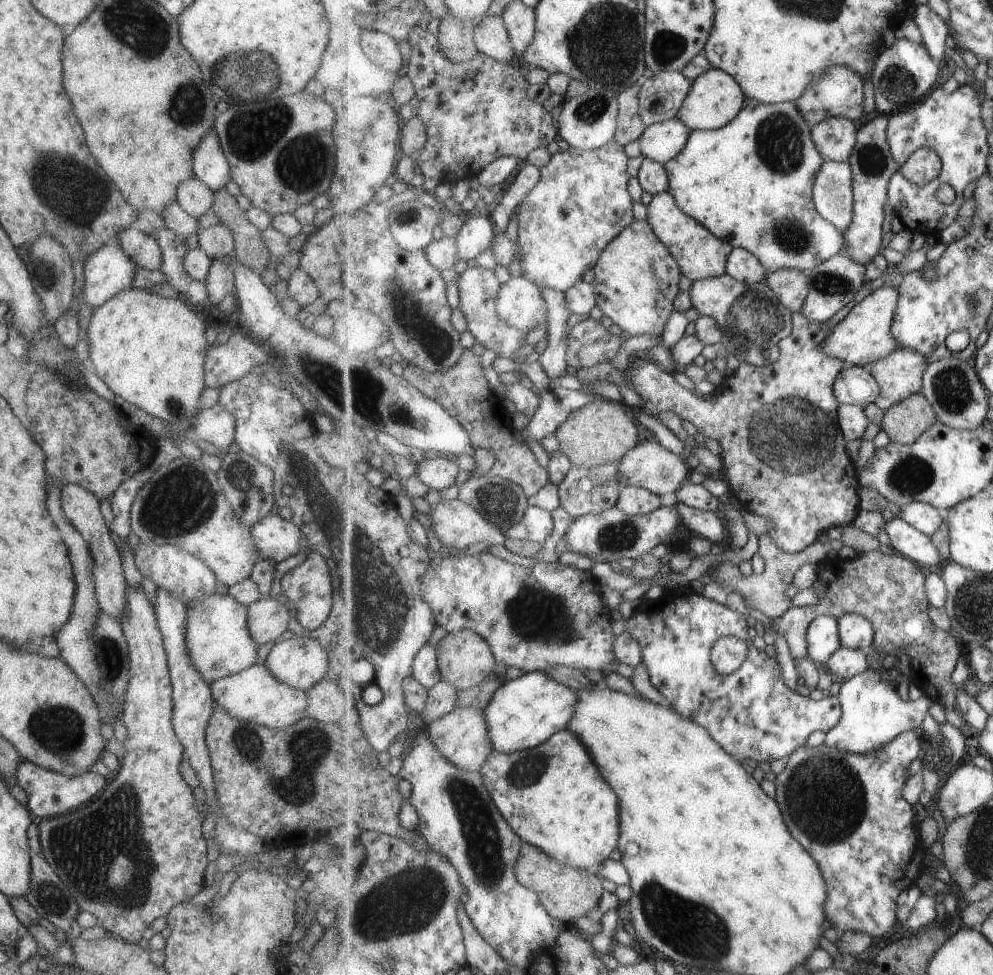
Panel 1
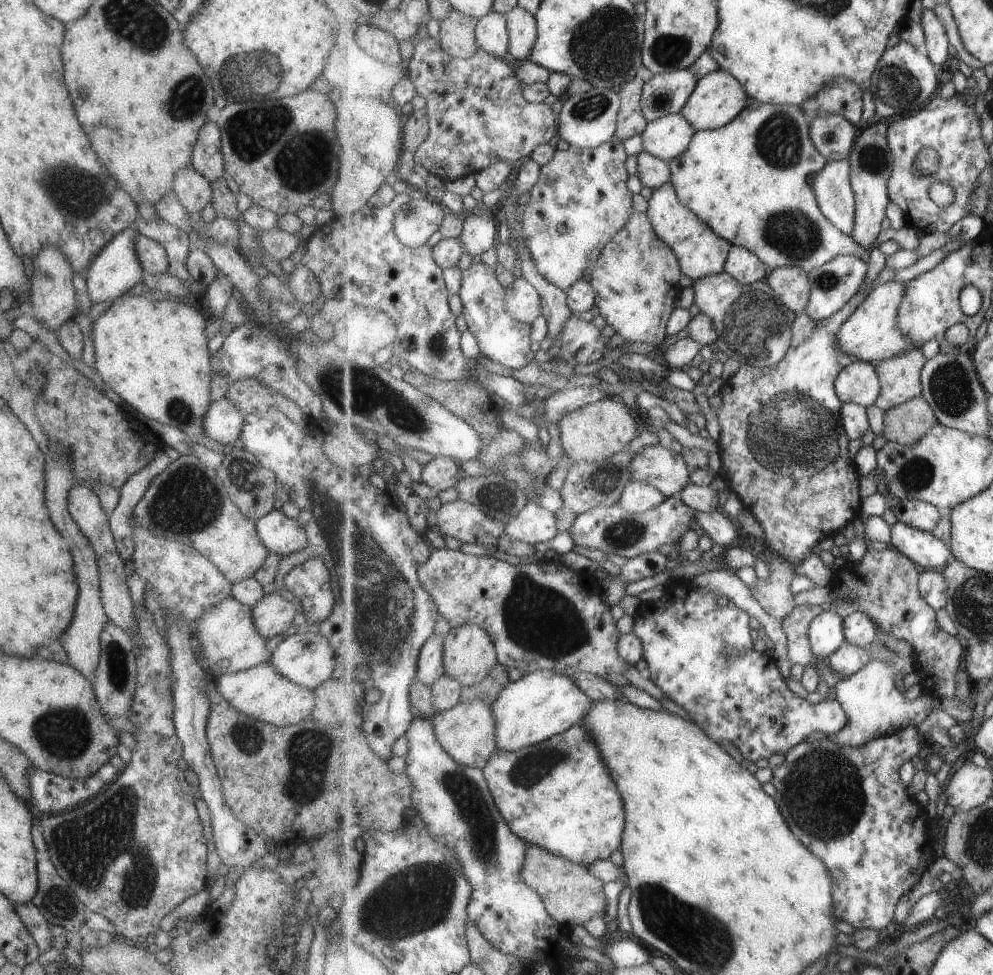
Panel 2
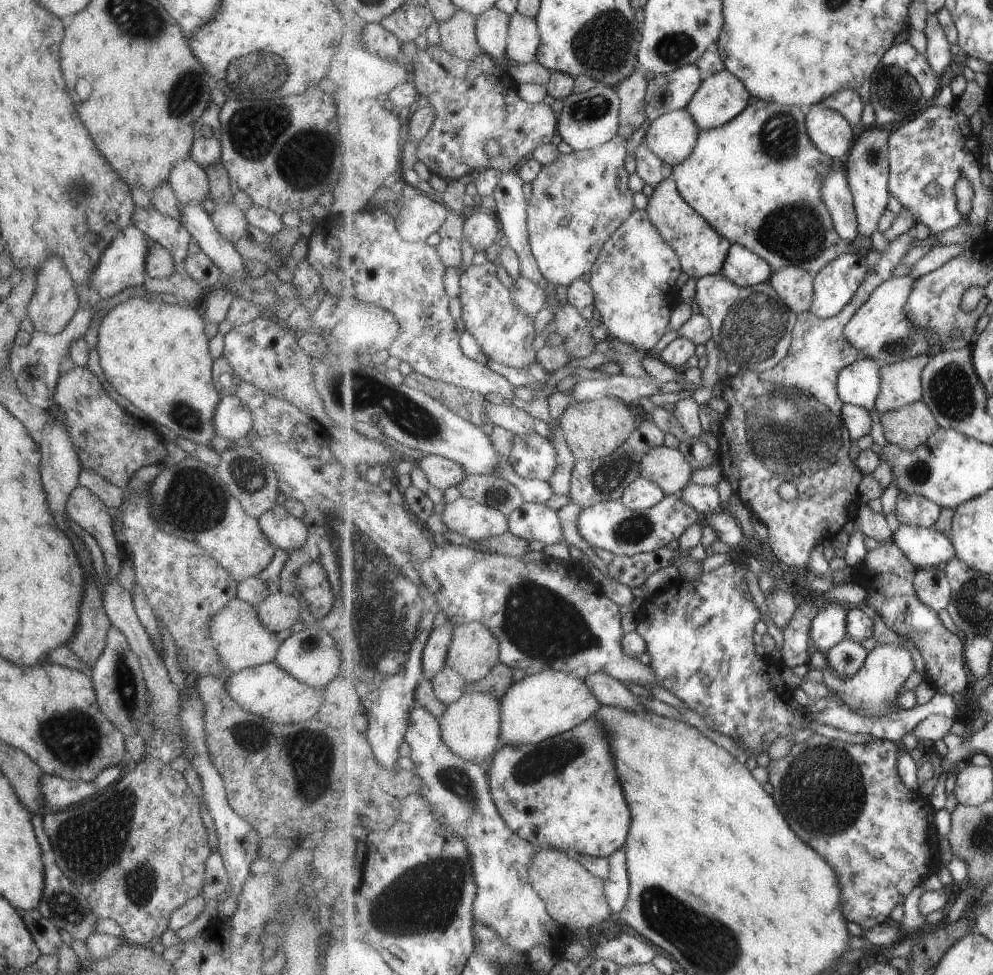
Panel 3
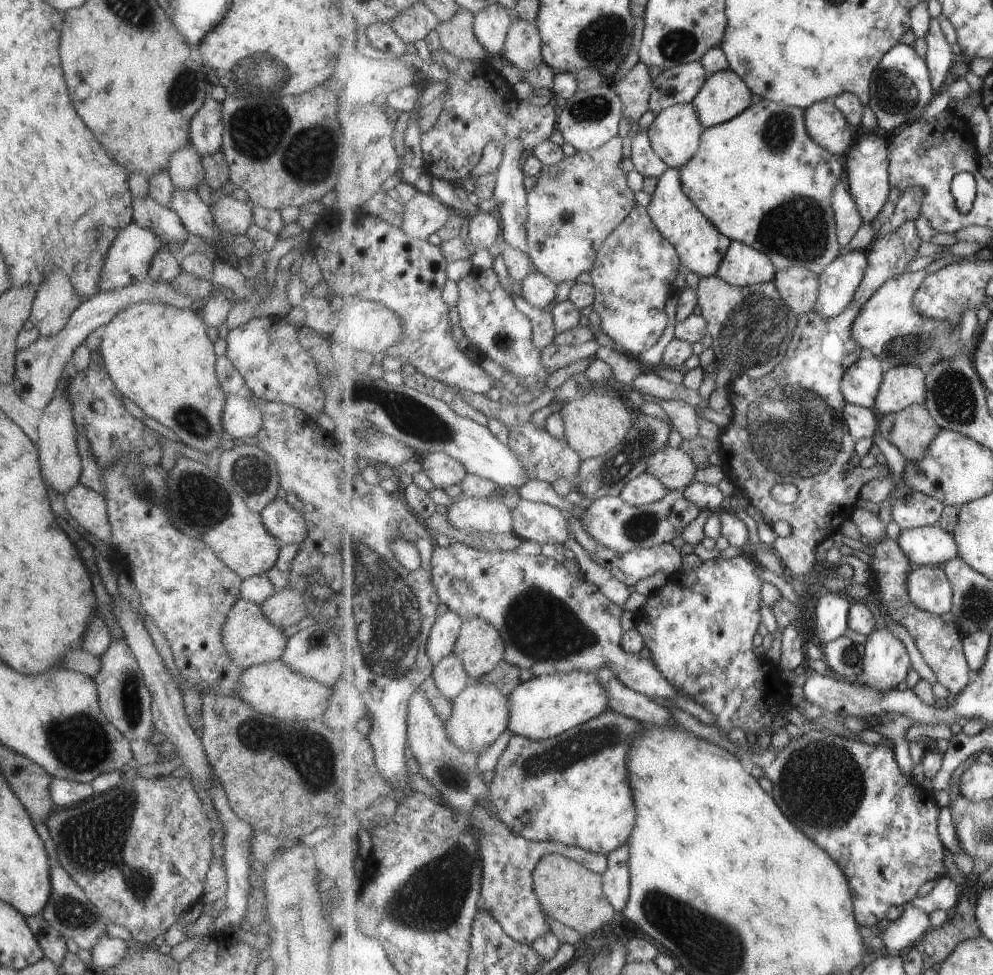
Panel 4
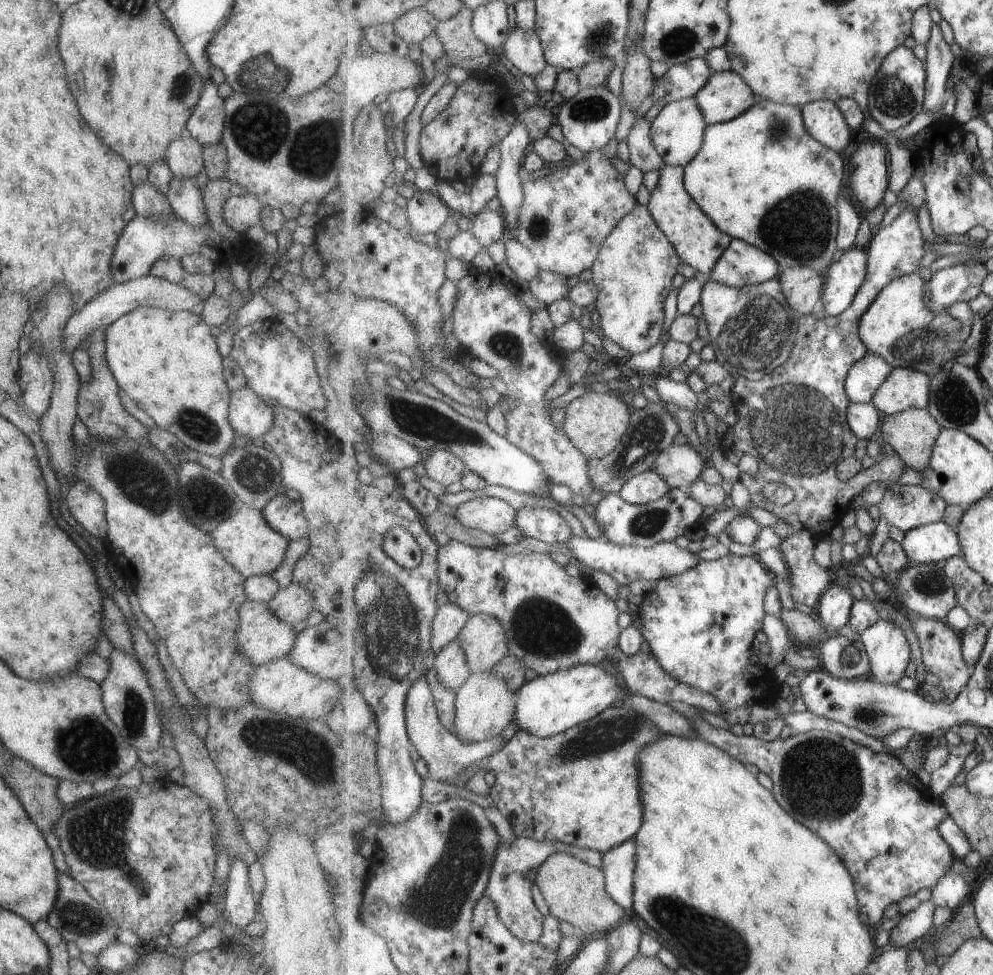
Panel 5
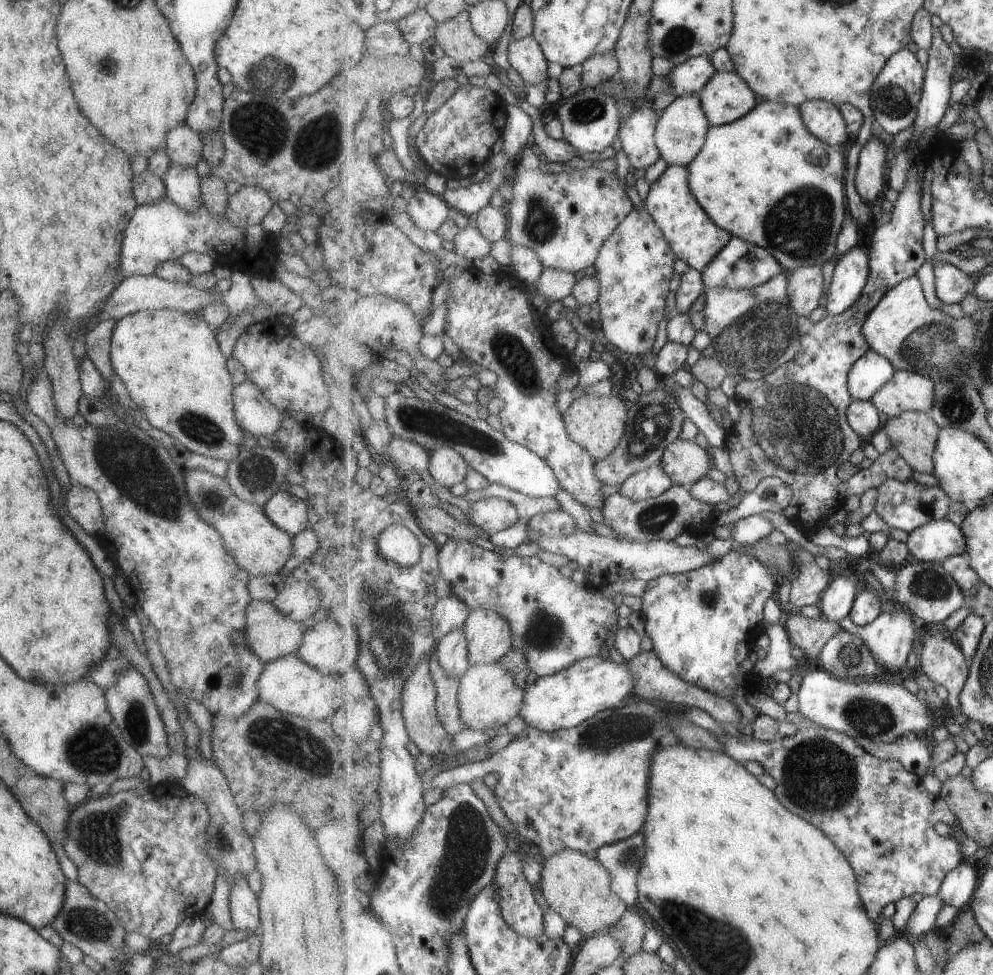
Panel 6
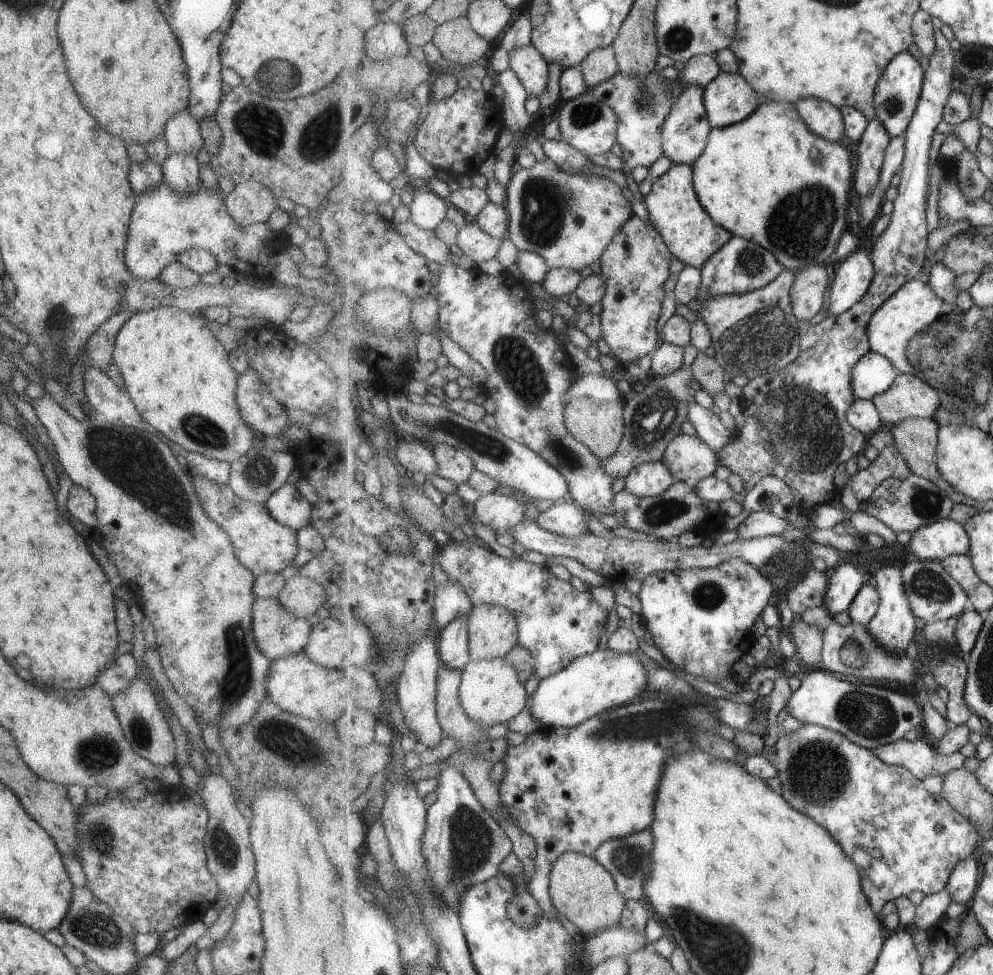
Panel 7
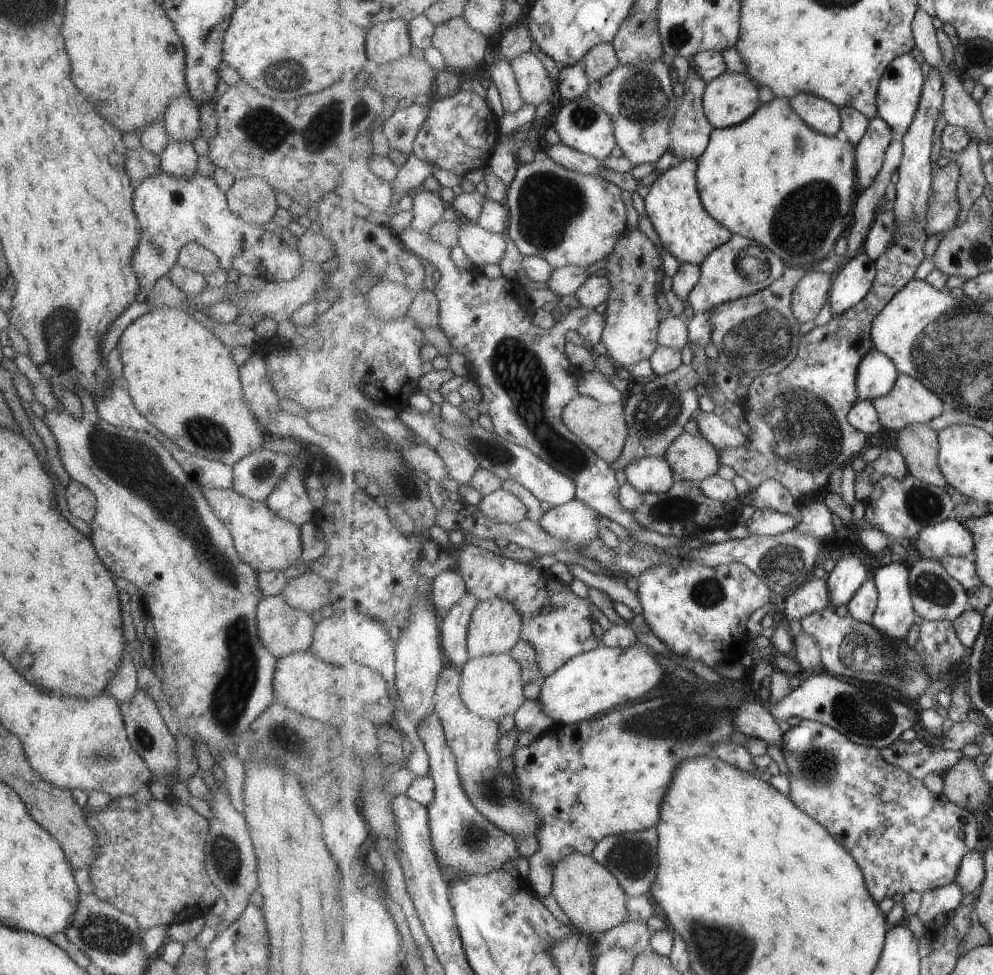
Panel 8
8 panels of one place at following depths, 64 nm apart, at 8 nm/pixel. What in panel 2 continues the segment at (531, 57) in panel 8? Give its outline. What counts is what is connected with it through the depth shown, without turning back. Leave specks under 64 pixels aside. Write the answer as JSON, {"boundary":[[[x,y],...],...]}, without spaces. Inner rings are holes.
{"boundary":[[[515,6],[507,16],[510,34],[509,53],[514,58],[526,61],[531,56],[533,44],[537,42],[538,24],[536,14],[521,6]]]}

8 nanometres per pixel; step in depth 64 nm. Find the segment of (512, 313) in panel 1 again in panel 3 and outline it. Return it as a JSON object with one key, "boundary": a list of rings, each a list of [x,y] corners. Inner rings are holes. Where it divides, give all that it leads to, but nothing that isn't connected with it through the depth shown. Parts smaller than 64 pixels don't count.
{"boundary":[[[520,277],[512,290],[512,298],[516,306],[527,315],[536,315],[548,304],[549,294],[543,283]]]}

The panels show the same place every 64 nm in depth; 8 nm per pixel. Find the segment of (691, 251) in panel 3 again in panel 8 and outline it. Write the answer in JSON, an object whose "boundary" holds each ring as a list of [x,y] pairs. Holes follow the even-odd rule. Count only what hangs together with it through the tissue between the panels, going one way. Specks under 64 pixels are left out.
{"boundary":[[[684,160],[677,166],[673,165],[653,182],[644,202],[664,249],[681,263],[701,266],[713,250],[734,237],[734,232],[713,218],[703,204],[698,187],[698,168],[697,160]]]}

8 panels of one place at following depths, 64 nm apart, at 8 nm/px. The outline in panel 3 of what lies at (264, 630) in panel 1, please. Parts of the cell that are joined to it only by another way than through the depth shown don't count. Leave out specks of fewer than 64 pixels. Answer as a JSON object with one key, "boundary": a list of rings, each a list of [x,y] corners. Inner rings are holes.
{"boundary":[[[277,591],[269,593],[255,606],[259,622],[273,634],[293,626],[299,619],[302,603],[293,592]]]}

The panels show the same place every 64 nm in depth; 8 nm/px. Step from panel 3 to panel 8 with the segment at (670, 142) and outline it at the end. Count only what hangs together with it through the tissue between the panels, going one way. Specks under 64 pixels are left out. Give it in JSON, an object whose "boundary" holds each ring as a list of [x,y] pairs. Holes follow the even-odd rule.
{"boundary":[[[689,68],[673,124],[670,151],[682,160],[697,160],[706,150],[714,126],[704,110],[705,82],[697,68]]]}

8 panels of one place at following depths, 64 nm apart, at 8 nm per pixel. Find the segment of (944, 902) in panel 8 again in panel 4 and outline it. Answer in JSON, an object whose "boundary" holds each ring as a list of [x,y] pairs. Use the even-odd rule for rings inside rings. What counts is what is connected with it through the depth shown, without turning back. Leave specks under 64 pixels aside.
{"boundary":[[[908,903],[901,917],[888,922],[885,931],[877,936],[881,937],[889,955],[902,955],[913,946],[915,940],[922,938],[931,929],[931,916]]]}

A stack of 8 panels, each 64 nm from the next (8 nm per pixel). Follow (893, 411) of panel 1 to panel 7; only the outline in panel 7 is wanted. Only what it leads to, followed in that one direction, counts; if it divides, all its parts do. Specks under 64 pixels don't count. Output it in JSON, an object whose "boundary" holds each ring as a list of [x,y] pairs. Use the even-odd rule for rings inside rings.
{"boundary":[[[907,418],[889,428],[912,472],[933,482],[942,478],[938,467],[940,427],[934,418]]]}

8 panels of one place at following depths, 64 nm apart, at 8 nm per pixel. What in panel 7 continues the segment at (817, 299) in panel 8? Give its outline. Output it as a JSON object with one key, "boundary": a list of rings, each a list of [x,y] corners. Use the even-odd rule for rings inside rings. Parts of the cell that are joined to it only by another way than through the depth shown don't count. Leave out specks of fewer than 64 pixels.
{"boundary":[[[813,265],[798,271],[791,290],[795,316],[799,320],[811,320],[825,306],[829,288],[829,272],[825,265]]]}

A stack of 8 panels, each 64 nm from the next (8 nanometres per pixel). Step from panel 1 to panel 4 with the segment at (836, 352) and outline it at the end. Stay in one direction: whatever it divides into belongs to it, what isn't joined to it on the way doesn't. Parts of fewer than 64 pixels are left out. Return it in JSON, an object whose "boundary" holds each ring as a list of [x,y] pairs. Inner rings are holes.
{"boundary":[[[927,270],[900,275],[883,284],[866,303],[862,313],[854,323],[854,337],[865,348],[867,354],[877,356],[887,366],[914,365],[925,372],[944,359],[952,358],[962,346],[961,342],[952,341],[952,326],[947,321],[928,318],[914,304],[914,299],[921,289]]]}

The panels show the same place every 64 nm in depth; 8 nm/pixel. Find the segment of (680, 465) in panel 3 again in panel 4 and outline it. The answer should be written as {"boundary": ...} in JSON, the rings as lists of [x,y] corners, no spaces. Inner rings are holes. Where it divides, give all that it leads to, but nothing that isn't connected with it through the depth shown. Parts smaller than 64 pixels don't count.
{"boundary":[[[667,446],[657,452],[650,461],[646,473],[656,475],[671,492],[684,489],[695,482],[694,477],[698,470],[691,456],[682,446],[671,448]]]}

